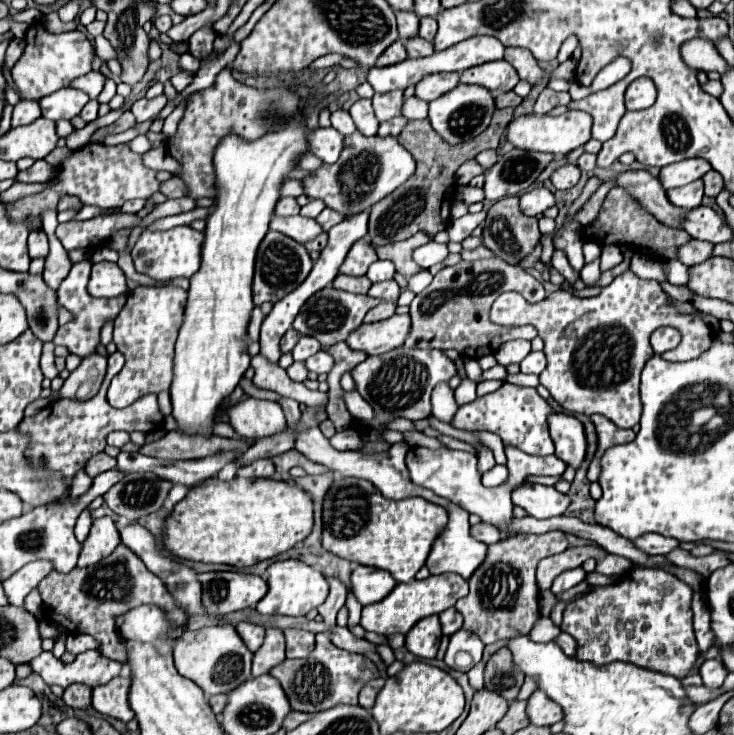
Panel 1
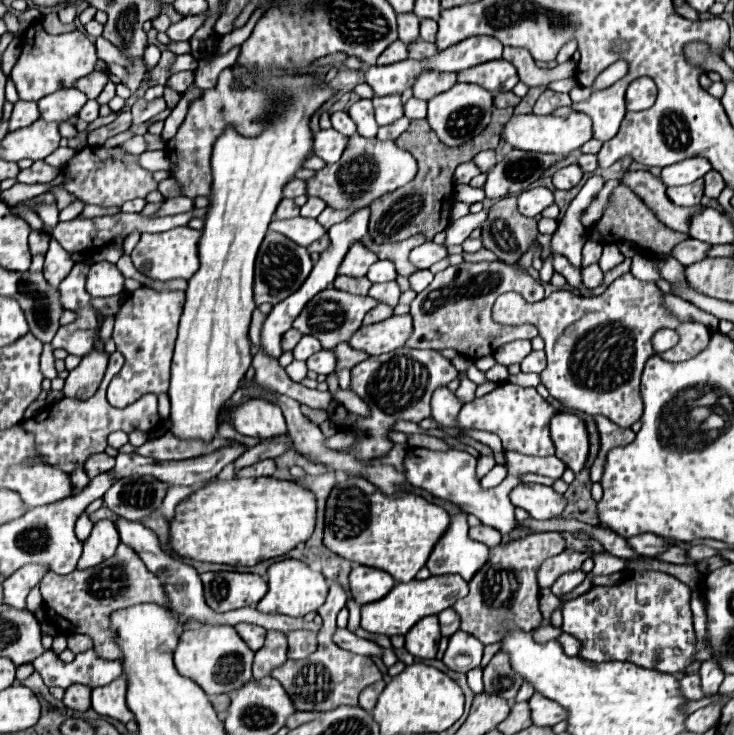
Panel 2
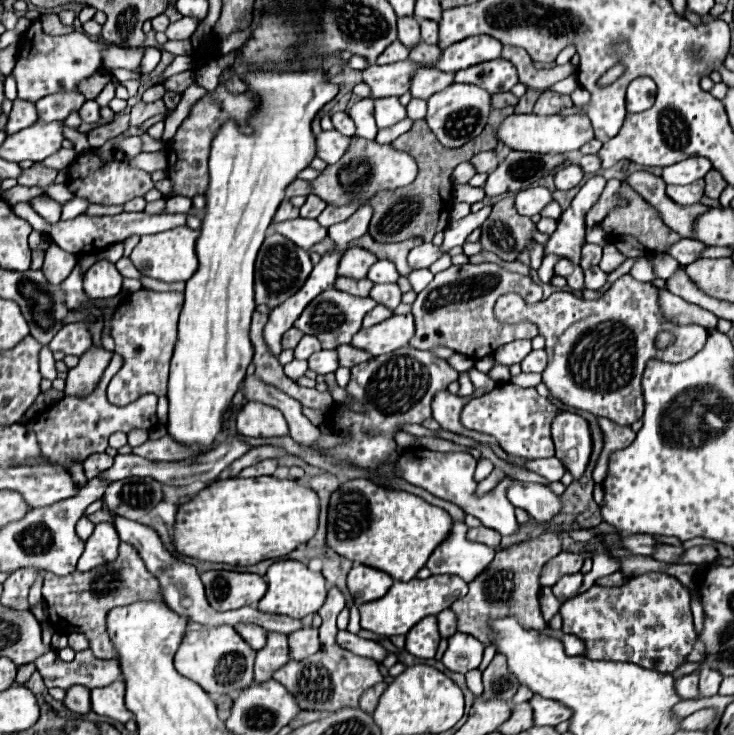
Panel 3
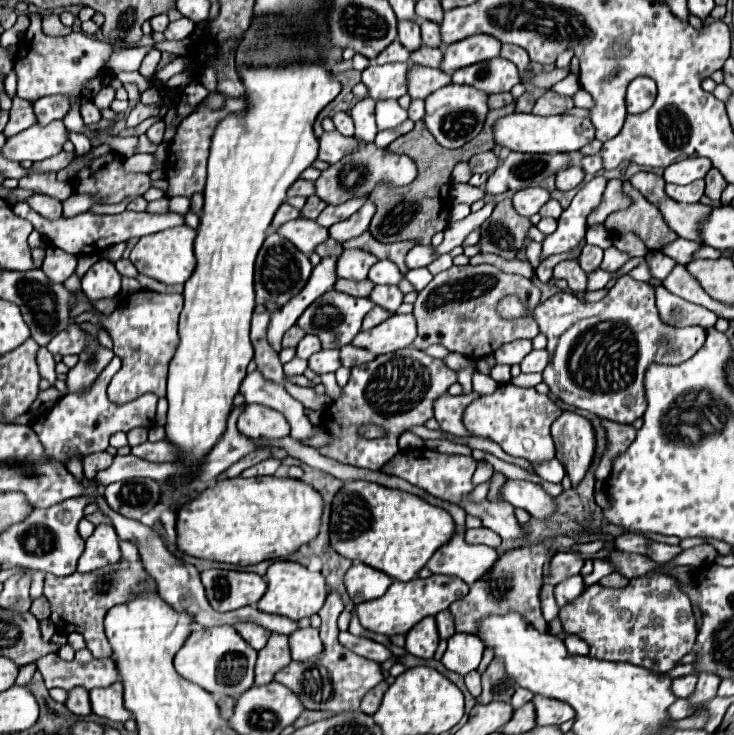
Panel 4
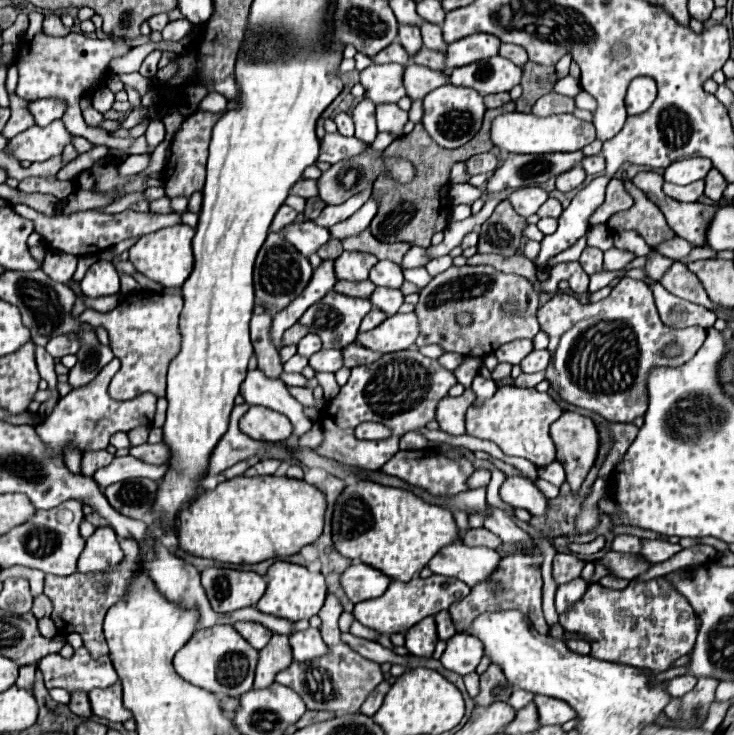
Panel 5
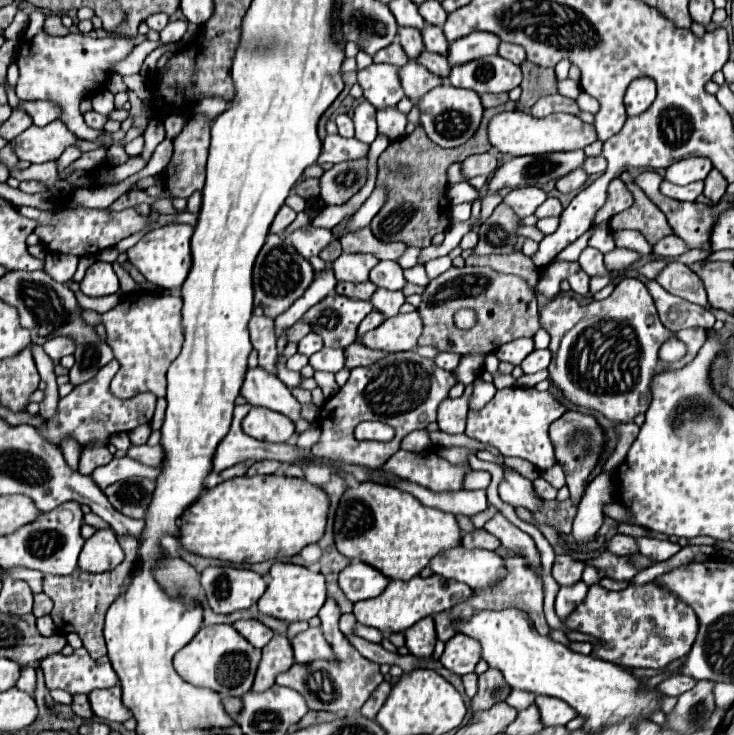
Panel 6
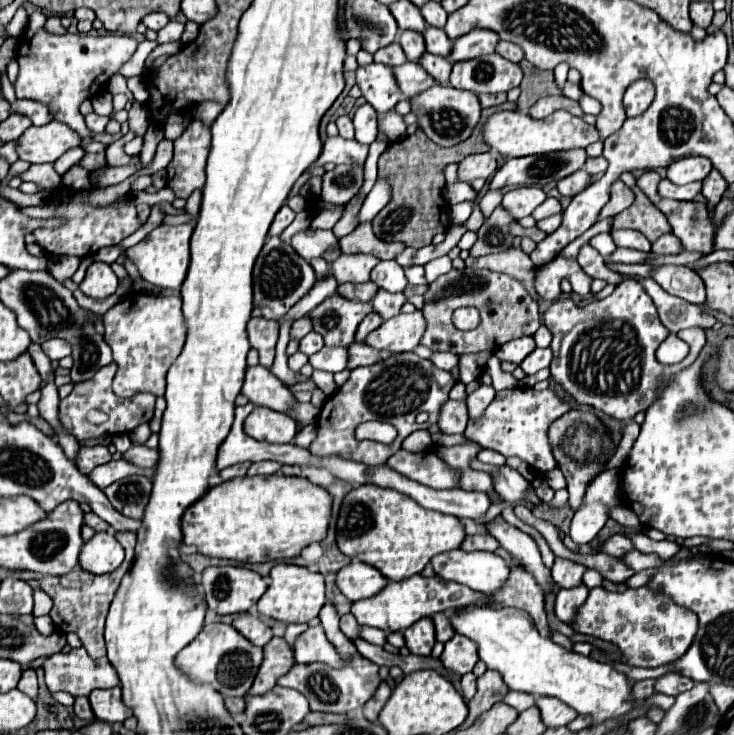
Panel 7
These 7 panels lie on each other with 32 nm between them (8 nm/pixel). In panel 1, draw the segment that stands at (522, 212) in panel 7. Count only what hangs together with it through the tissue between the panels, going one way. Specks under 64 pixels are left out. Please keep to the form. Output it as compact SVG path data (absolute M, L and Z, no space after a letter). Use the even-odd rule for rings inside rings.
M536 188L532 192L526 192L520 196L520 210L526 216L538 216L542 214L546 208L552 208L556 204L554 194L546 188Z

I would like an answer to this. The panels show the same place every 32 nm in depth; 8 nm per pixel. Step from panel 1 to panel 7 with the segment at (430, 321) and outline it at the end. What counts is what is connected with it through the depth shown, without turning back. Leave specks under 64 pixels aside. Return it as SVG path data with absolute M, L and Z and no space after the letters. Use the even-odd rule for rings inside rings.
M450 270L430 284L430 290L424 294L424 308L428 328L422 336L424 346L436 352L452 352L452 354L470 354L482 350L496 350L504 342L532 336L540 328L540 312L538 304L530 298L524 286L500 272L490 270ZM462 306L476 306L480 310L482 322L476 330L456 330L452 326L452 312Z

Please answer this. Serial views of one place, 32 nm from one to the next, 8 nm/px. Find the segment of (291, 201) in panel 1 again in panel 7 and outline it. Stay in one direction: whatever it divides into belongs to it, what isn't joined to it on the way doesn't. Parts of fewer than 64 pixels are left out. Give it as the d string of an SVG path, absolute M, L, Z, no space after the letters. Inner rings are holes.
M288 206L280 208L280 212L276 214L276 218L274 218L272 226L270 226L268 236L280 236L280 234L282 234L282 230L284 230L286 226L290 226L290 224L292 224L294 216L296 216L296 212L294 212L294 210L290 210Z

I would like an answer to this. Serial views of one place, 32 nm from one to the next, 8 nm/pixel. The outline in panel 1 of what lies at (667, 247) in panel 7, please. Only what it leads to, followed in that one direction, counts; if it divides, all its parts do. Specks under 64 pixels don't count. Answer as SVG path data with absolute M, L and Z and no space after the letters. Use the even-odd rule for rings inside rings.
M690 240L688 244L682 244L682 248L678 248L678 260L686 266L700 264L712 256L712 248L714 244L704 244L702 240Z

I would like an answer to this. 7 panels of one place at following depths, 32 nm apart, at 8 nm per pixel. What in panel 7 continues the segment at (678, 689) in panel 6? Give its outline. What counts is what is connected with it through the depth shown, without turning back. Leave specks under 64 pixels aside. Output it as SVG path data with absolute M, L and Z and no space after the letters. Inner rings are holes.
M666 672L666 674L658 676L654 682L654 690L660 694L668 694L668 696L678 696L678 694L690 690L692 686L694 686L694 682L690 678L684 678L676 672Z

